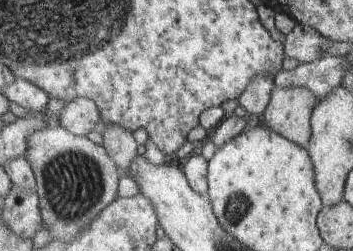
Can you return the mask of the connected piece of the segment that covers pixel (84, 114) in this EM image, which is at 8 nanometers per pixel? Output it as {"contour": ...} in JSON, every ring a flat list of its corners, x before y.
{"contour":[[89,97,73,99,60,115,61,125,74,135,84,137,102,125,102,114,98,104]]}

